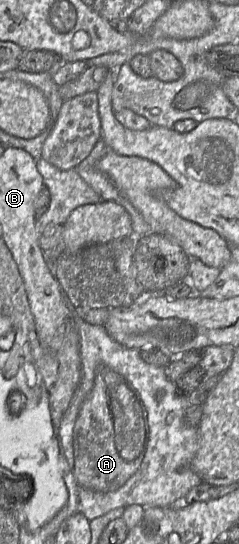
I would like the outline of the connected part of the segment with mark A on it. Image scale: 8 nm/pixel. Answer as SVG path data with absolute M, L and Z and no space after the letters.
M101 368L74 425L73 473L78 485L95 492L118 490L139 469L149 438L148 412L139 392L118 372Z

